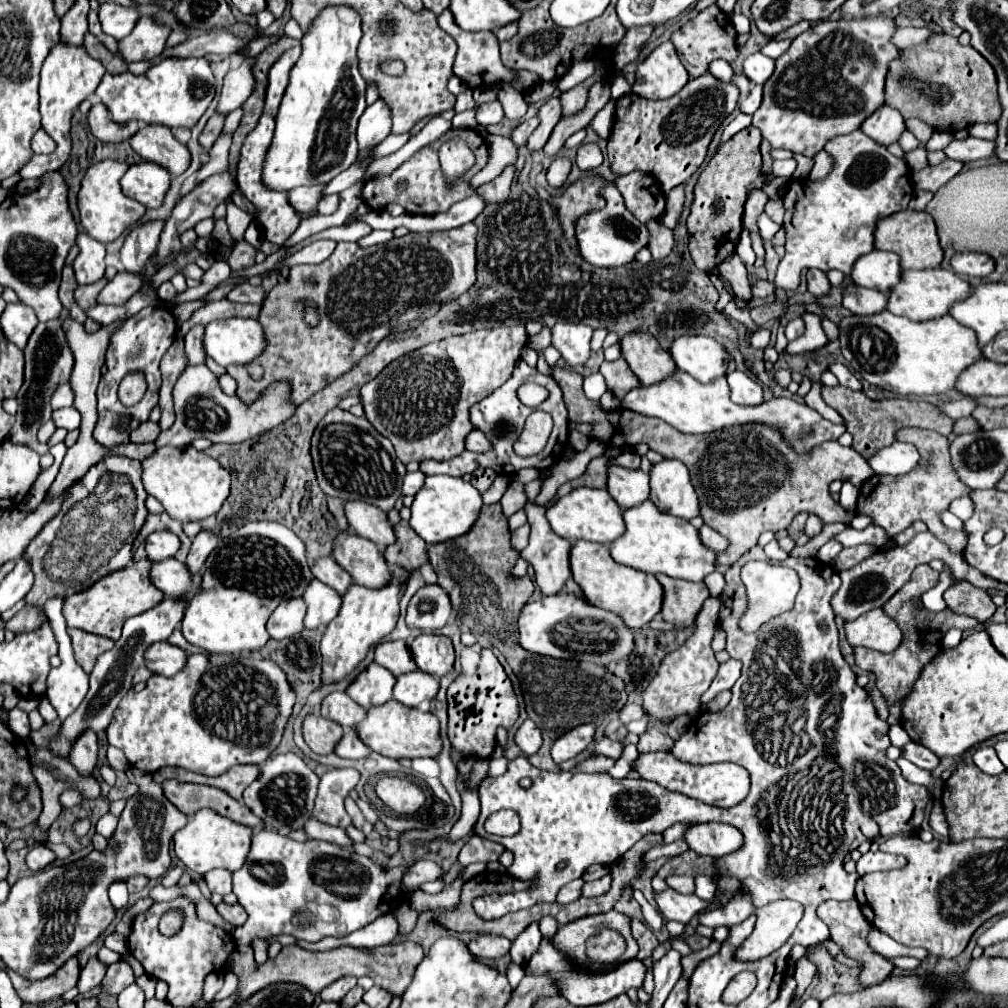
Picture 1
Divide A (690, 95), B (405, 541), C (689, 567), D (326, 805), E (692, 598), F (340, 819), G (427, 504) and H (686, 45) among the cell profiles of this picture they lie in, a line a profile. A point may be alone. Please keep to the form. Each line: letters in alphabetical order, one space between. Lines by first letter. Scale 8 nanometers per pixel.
A
B
C
D F
E
G
H

